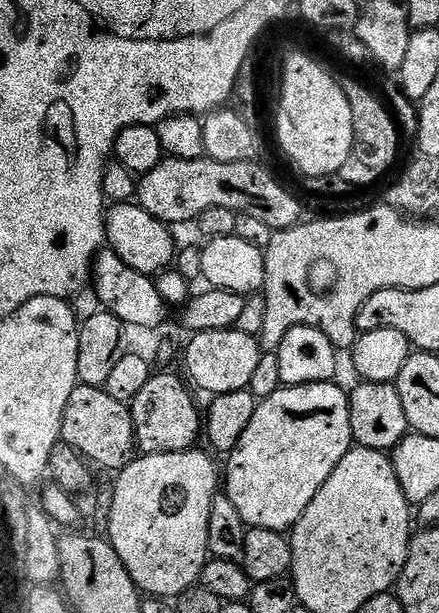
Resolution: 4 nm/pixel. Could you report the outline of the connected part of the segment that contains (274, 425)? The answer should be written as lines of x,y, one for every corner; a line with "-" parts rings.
335,381
301,386
281,385
268,399
257,401
250,424
238,440
236,449
227,455
228,475
222,478
230,504
238,508
238,516
242,516
245,526
291,531
302,512
310,508
310,500
318,496
318,488
322,488
322,484
330,480
330,472
338,468
338,460
342,460
342,456
352,449
350,394
347,389
344,391
336,385

